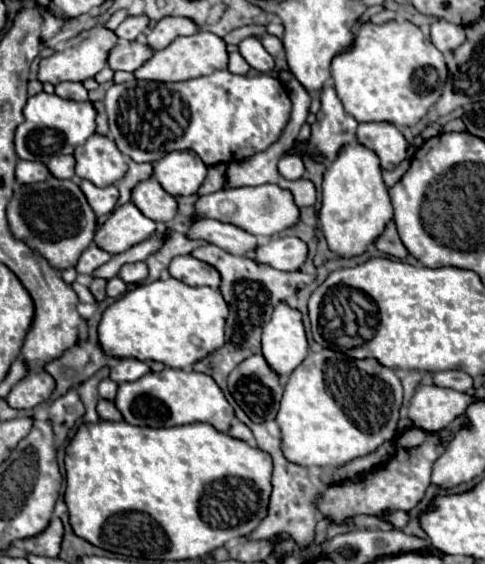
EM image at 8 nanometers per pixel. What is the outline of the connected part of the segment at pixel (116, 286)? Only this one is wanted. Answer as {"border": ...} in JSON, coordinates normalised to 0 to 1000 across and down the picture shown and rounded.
{"border":[[[233,491],[233,495],[221,502],[221,523],[233,527],[233,530],[249,527],[258,516],[262,516],[262,505],[258,505],[245,491]]]}

